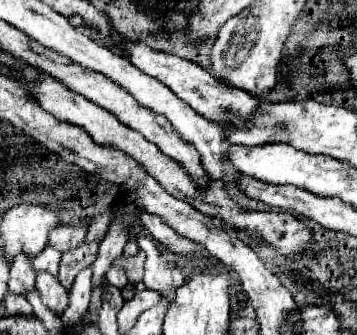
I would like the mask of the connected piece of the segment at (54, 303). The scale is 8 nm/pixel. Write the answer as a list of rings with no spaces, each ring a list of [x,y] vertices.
[[[37,272],[37,278],[35,278],[35,286],[43,298],[43,304],[49,306],[53,312],[61,314],[67,304],[69,304],[69,296],[67,296],[67,290],[61,286],[61,282],[49,274],[49,272]]]

